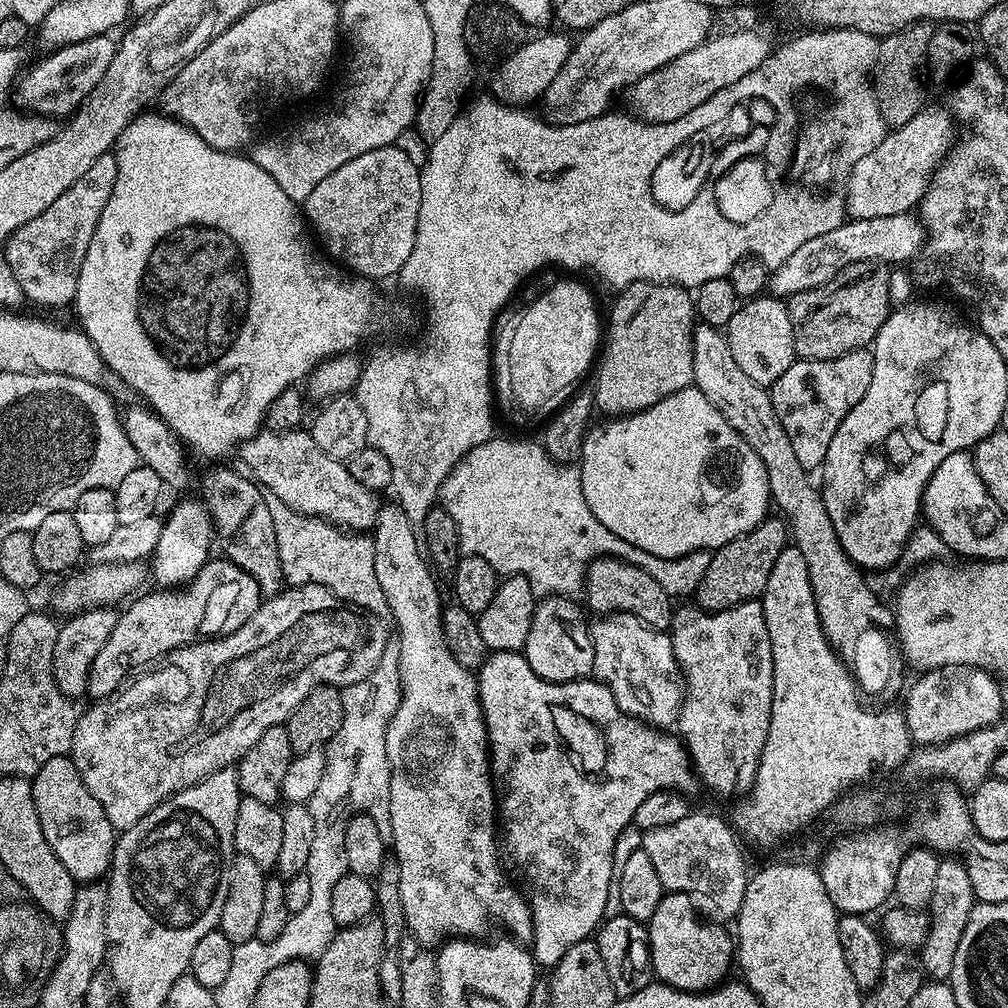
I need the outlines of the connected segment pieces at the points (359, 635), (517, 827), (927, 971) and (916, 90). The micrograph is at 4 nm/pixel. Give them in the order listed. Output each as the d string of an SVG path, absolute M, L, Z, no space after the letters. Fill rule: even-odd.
M301 584L285 587L277 592L275 596L265 599L261 603L260 609L242 626L238 626L238 630L234 630L228 636L204 638L199 642L189 642L184 648L176 648L173 652L168 653L163 662L133 675L127 683L117 688L110 695L105 696L103 700L89 703L89 708L85 712L83 709L77 715L70 758L74 762L82 782L86 782L86 790L90 790L90 794L94 794L94 798L98 798L102 810L106 810L106 818L112 823L113 829L123 830L134 826L142 818L146 818L146 814L150 814L150 810L154 810L169 796L202 782L220 768L227 768L239 762L246 754L246 750L250 750L250 746L254 746L254 742L258 742L258 738L262 738L262 734L266 734L266 730L270 730L270 726L284 724L287 721L288 715L299 706L302 698L306 698L306 694L310 694L312 688L317 688L321 684L331 684L332 687L343 690L349 684L362 682L375 670L378 658L382 658L382 650L390 642L390 636L388 636L388 632L384 627L386 627L385 621L379 620L376 616L369 616L367 612L345 604L343 600L339 600L334 596L329 588L324 588L320 584ZM318 634L336 634L336 636L330 636L330 640L326 640L326 638L318 640L318 644L322 646L322 650L326 650L326 654L328 652L338 654L336 658L324 658L326 654L322 654L320 656L324 660L322 666L334 664L334 666L342 666L342 668L292 668L292 646L310 644L308 650L314 650L314 636L318 636Z
M492 652L478 669L478 683L480 685L480 709L484 715L484 730L488 733L488 747L490 749L490 768L504 783L508 793L503 793L498 804L498 820L502 825L502 848L512 859L512 864L524 875L524 880L530 887L536 888L530 892L530 907L532 909L532 939L530 948L532 959L541 969L551 970L556 963L578 942L589 939L599 929L605 919L607 891L610 887L612 859L614 846L624 827L631 825L636 819L638 806L650 798L650 794L671 790L681 794L689 794L698 784L698 776L694 771L692 757L685 745L675 735L667 736L667 731L651 727L643 720L635 720L620 711L614 702L612 692L595 678L566 681L556 684L553 681L544 681L534 670L530 670L530 662L520 652Z
M959 858L941 859L934 885L934 898L928 903L930 913L928 937L918 949L918 959L923 975L932 982L944 982L954 970L954 954L958 954L958 942L962 942L962 930L973 904L977 903L974 890L970 886L970 874L964 869L964 862Z
M921 22L892 32L880 40L872 67L872 86L876 90L880 113L889 129L900 128L910 122L910 118L914 118L914 114L918 114L925 107L924 84L920 81L920 71L925 71L926 68L932 30L931 23Z

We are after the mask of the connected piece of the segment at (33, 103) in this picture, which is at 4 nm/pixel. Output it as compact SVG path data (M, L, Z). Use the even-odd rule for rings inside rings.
M101 34L94 38L86 38L82 42L68 44L64 48L51 51L48 57L40 61L34 68L29 67L19 77L14 88L14 96L16 92L16 100L21 104L19 107L37 116L71 117L72 113L94 90L94 86L98 86L98 82L102 82L102 74L106 74L110 62L114 62L117 41L111 40L112 38L111 35Z

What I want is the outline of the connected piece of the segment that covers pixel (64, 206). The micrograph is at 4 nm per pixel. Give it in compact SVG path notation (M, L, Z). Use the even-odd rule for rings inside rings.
M109 154L98 158L58 202L50 202L38 218L30 218L3 245L2 256L7 260L14 278L18 278L18 286L22 286L25 297L36 304L49 304L56 308L59 304L71 305L78 290L78 274L82 270L82 262L86 258L86 250L90 246L90 238L94 238L94 230L98 226L98 218L102 218L102 210L106 202L110 202L110 194L116 181L116 158Z

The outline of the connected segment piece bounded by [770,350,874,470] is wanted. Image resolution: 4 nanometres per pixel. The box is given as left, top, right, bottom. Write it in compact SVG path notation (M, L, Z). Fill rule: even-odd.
M861 350L833 360L798 358L790 370L771 385L772 405L786 430L786 438L790 438L794 458L798 458L804 469L819 469L823 465L826 450L830 450L830 441L834 434L838 434L838 426L842 426L842 418L862 402L862 394L866 394L873 374L872 353Z

